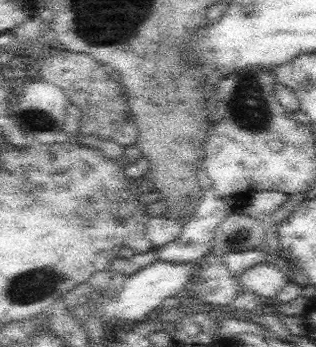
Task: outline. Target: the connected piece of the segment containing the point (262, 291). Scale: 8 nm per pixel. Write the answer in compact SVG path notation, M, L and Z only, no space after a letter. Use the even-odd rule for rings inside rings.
M266 262L244 271L237 280L242 291L254 292L257 296L268 298L274 298L289 283L282 269Z

